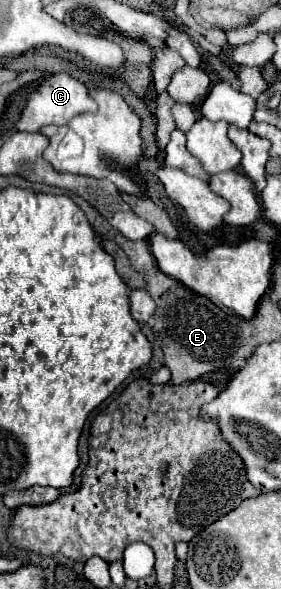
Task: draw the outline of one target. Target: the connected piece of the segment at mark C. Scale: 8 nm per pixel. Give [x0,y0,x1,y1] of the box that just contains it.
[18,71,96,131]

